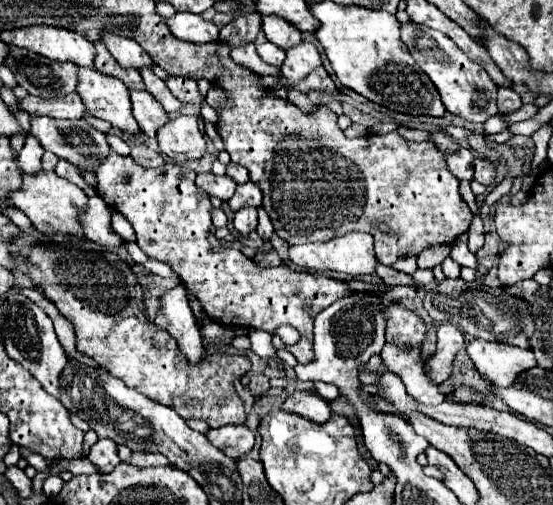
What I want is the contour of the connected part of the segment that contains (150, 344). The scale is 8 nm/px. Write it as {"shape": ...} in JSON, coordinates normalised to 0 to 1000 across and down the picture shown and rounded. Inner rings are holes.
{"shape":[[[56,487],[49,515],[60,523],[52,531],[52,550],[63,566],[103,606],[110,626],[118,626],[139,661],[139,693],[154,705],[175,713],[193,737],[208,749],[222,752],[233,768],[251,772],[266,788],[313,808],[327,828],[371,832],[378,848],[400,848],[407,840],[443,840],[439,796],[429,784],[421,756],[436,749],[454,717],[439,701],[407,701],[400,689],[374,689],[363,721],[342,721],[335,705],[327,705],[320,677],[291,650],[266,642],[262,606],[259,606],[259,574],[237,539],[237,531],[212,507],[197,499],[146,499],[121,491],[89,491],[89,487]]]}

